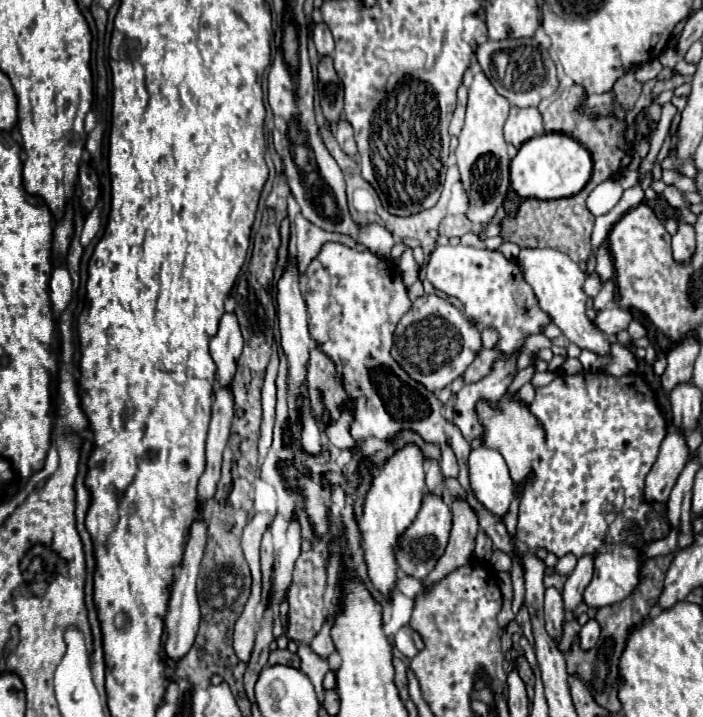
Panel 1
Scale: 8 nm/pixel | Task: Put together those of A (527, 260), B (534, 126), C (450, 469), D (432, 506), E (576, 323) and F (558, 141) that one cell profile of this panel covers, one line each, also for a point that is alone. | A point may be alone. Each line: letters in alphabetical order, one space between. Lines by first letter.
A E
B
C
D
F

